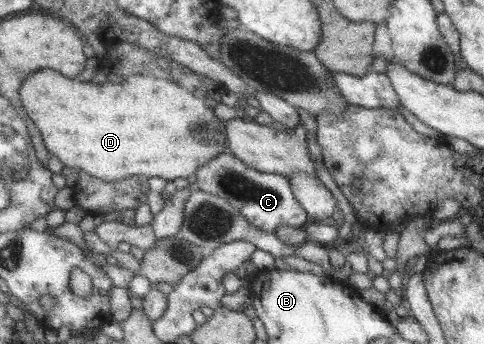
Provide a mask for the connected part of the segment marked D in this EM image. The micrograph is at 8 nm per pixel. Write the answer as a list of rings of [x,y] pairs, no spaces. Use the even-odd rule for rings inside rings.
[[[45,68],[25,80],[20,95],[28,117],[41,132],[48,152],[57,155],[66,166],[85,171],[89,176],[105,182],[127,177],[157,176],[166,181],[187,178],[217,154],[227,152],[225,122],[215,117],[213,108],[207,107],[203,99],[193,96],[174,82],[150,75],[127,74],[121,83],[107,80],[106,83],[97,84],[87,79],[72,79],[58,70]]]

